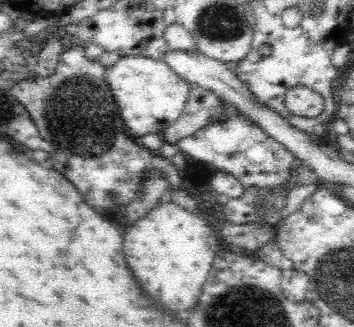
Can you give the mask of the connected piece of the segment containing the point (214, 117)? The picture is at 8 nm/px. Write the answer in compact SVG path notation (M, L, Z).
M192 85L181 115L161 132L161 138L175 146L180 139L191 137L203 127L223 121L225 111L227 106L219 96L211 90Z

